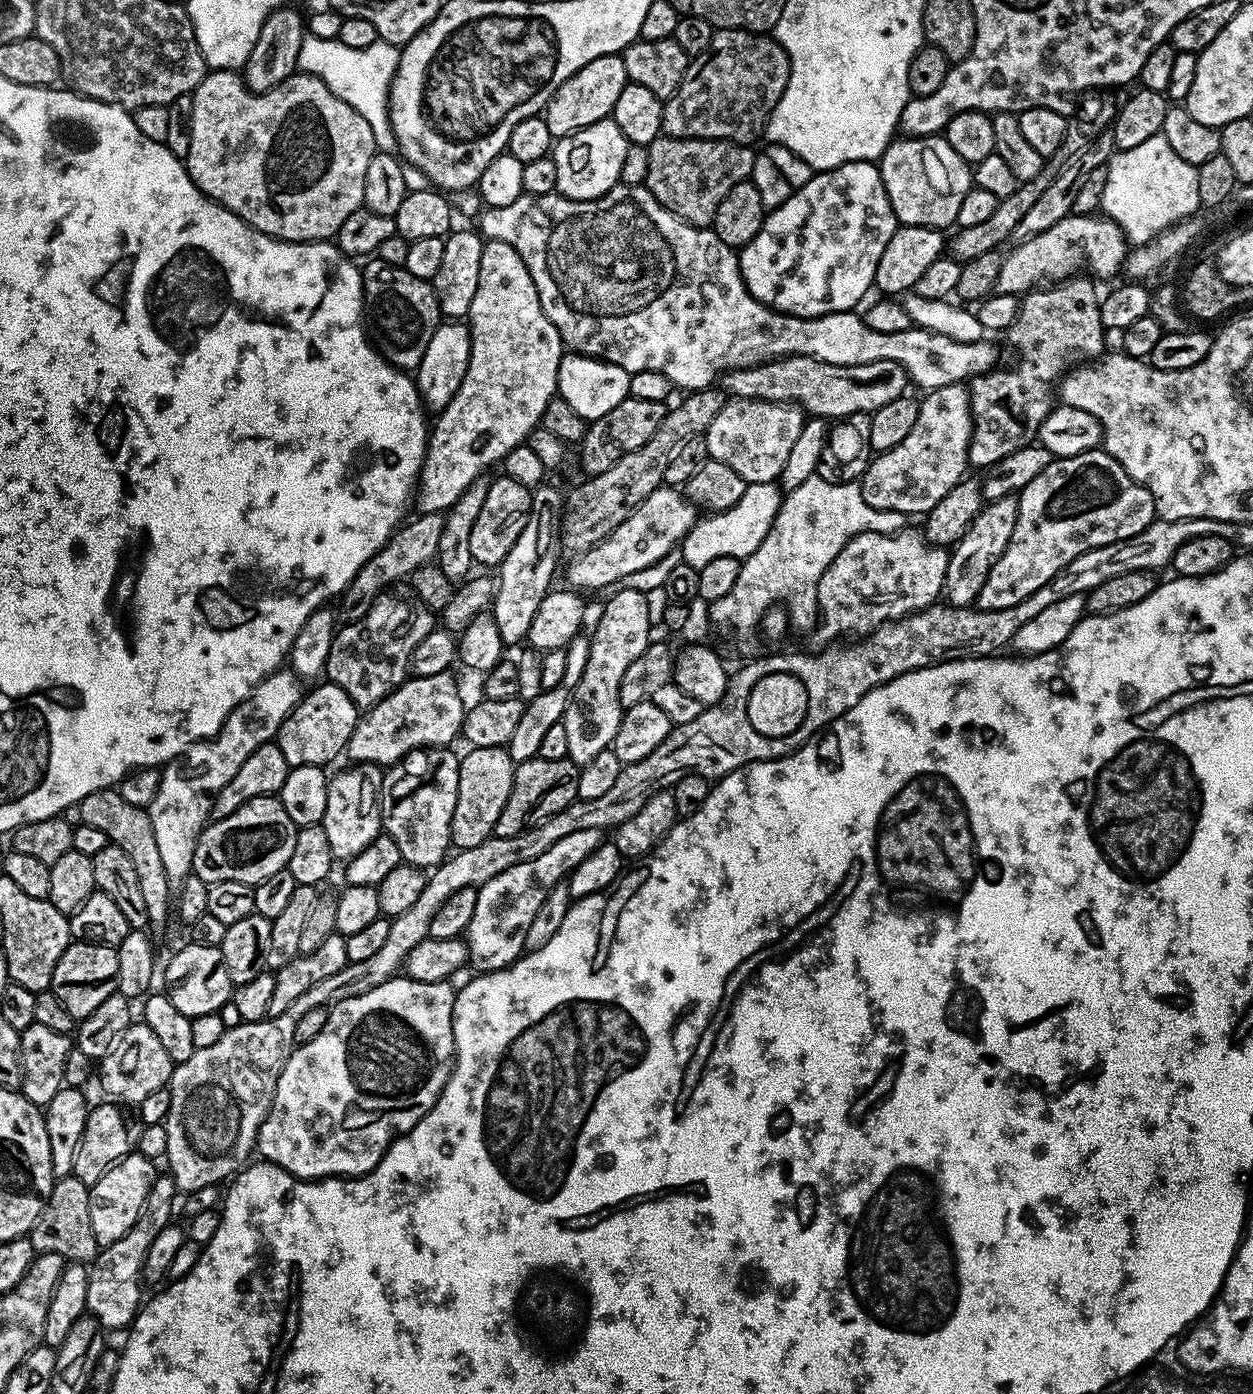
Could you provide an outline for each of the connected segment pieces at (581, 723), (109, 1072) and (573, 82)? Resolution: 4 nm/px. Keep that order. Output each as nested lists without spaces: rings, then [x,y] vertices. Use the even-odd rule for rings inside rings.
[[[621,587],[613,591],[600,617],[596,629],[590,632],[590,658],[586,658],[586,670],[578,686],[570,693],[562,723],[566,726],[566,750],[568,759],[578,766],[593,761],[602,750],[611,748],[614,734],[624,717],[625,708],[620,701],[622,676],[626,666],[634,662],[648,648],[648,600],[645,593]],[[620,591],[620,592],[616,592]]]
[[[134,1022],[98,1062],[98,1080],[100,1076],[100,1088],[108,1095],[105,1097],[124,1106],[139,1106],[143,1100],[150,1098],[150,1094],[154,1094],[154,1090],[169,1087],[173,1067],[170,1054],[166,1054],[154,1030],[142,1022]]]
[[[623,55],[603,56],[594,58],[582,70],[578,70],[550,98],[548,105],[542,113],[546,126],[550,126],[550,134],[553,138],[569,136],[571,132],[582,130],[599,120],[611,117],[614,102],[618,102],[618,94],[630,83],[626,74]]]

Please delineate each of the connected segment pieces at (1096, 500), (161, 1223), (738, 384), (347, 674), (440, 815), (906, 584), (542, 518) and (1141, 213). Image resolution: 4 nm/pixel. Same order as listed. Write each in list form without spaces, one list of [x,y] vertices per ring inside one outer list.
[[[1093,450],[1054,458],[1030,486],[1018,493],[1020,505],[1016,511],[1016,525],[1014,534],[1010,534],[1010,542],[1006,550],[994,562],[986,582],[982,582],[982,590],[978,590],[975,607],[982,610],[1006,610],[1006,606],[1014,606],[1022,602],[1038,586],[1042,586],[1058,570],[1062,570],[1078,554],[1086,554],[1086,550],[1094,550],[1098,546],[1113,544],[1126,538],[1134,538],[1134,534],[1142,534],[1146,526],[1157,519],[1156,503],[1146,488],[1130,478],[1126,470],[1108,452]]]
[[[157,1175],[154,1186],[150,1186],[150,1194],[144,1203],[142,1214],[138,1214],[138,1222],[118,1238],[118,1242],[110,1242],[110,1246],[100,1248],[96,1259],[91,1261],[88,1277],[90,1286],[86,1286],[86,1312],[99,1322],[105,1330],[111,1328],[127,1329],[136,1319],[137,1312],[142,1307],[140,1288],[146,1254],[150,1250],[150,1242],[158,1238],[158,1234],[173,1219],[172,1199],[177,1199],[176,1181],[171,1175]]]
[[[778,356],[748,368],[733,368],[719,377],[718,384],[732,398],[796,404],[812,418],[847,418],[859,412],[877,412],[886,402],[905,395],[904,387],[909,387],[910,381],[898,362],[838,366],[809,356]]]
[[[400,590],[383,592],[361,620],[345,623],[330,646],[330,658],[324,667],[327,679],[346,690],[360,710],[372,708],[395,688],[401,688],[409,679],[416,647],[438,624],[437,617],[415,592],[396,591]]]
[[[444,746],[431,749],[427,753],[428,760],[412,758],[403,767],[392,766],[386,772],[389,781],[400,780],[403,776],[408,780],[420,780],[420,785],[413,792],[406,793],[397,804],[389,808],[387,805],[382,816],[383,831],[394,838],[401,861],[416,868],[435,869],[444,863],[450,852],[454,802],[458,802],[460,756],[448,751],[452,750]]]
[[[901,530],[891,534],[883,532],[863,532],[846,546],[830,562],[830,566],[822,574],[820,587],[816,589],[816,598],[820,602],[818,623],[814,629],[816,640],[820,646],[836,642],[839,636],[844,638],[863,638],[883,624],[891,624],[893,620],[901,620],[923,608],[931,608],[941,599],[946,578],[946,566],[950,555],[948,548],[940,548],[925,538],[923,531],[908,532]]]
[[[536,489],[540,496],[532,492],[532,505],[535,506],[536,520],[528,520],[518,534],[518,542],[510,546],[510,554],[498,566],[498,583],[496,585],[496,603],[490,611],[498,622],[498,634],[502,634],[502,642],[512,646],[521,640],[527,641],[530,622],[534,622],[534,614],[538,614],[538,606],[542,606],[542,598],[546,598],[553,587],[552,575],[556,572],[556,563],[562,557],[560,543],[560,522],[565,500],[556,500],[552,496],[552,504],[548,504],[548,492]]]
[[[1163,134],[1130,150],[1113,151],[1106,165],[1106,186],[1099,211],[1121,228],[1129,245],[1150,242],[1159,232],[1201,211],[1196,165],[1182,162]]]

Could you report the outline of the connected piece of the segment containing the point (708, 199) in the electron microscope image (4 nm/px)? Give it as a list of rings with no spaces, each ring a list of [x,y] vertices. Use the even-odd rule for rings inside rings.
[[[661,134],[646,147],[650,154],[650,170],[644,179],[644,187],[666,206],[666,210],[696,228],[711,229],[722,198],[726,198],[738,182],[751,177],[757,158],[749,145],[729,140],[687,140]]]

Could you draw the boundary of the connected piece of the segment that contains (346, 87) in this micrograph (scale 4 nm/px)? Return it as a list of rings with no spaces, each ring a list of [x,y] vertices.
[[[379,38],[362,50],[350,50],[350,46],[342,46],[342,42],[337,39],[327,41],[326,48],[328,68],[315,69],[314,75],[326,82],[326,86],[330,86],[332,93],[342,98],[342,102],[346,102],[354,110],[358,110],[362,118],[366,118],[370,130],[374,130],[374,142],[379,151],[395,153],[396,135],[388,113],[388,91],[398,70],[400,48]]]

